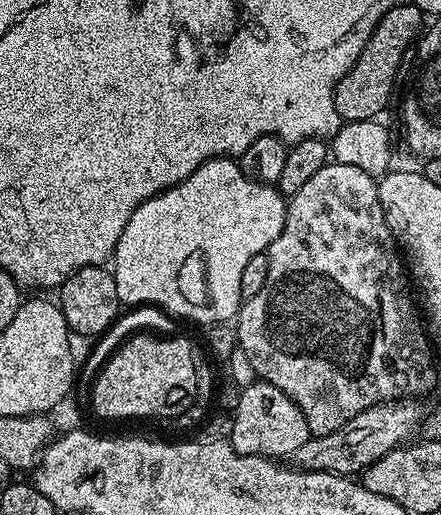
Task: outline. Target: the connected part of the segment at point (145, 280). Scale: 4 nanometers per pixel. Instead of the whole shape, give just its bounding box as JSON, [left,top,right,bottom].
[111,157,286,324]

